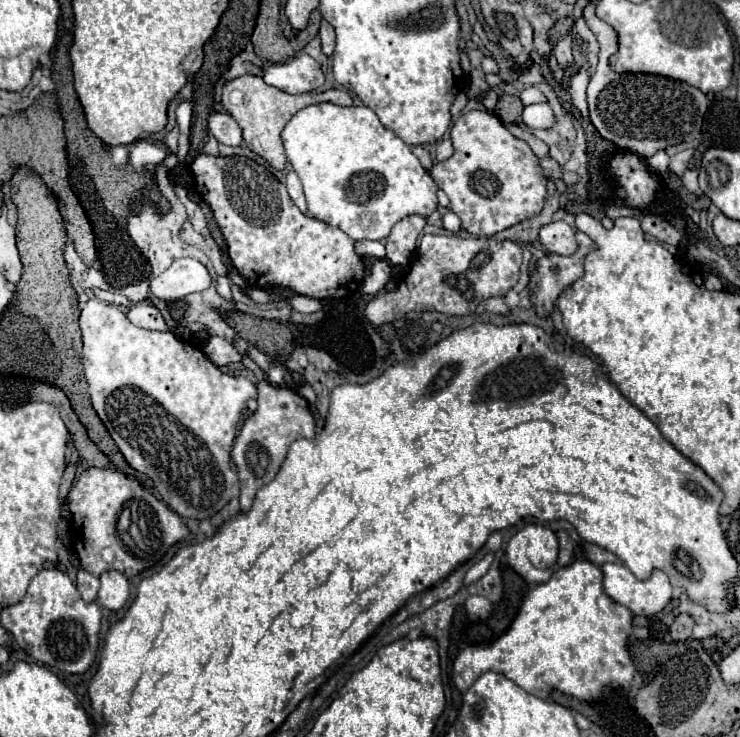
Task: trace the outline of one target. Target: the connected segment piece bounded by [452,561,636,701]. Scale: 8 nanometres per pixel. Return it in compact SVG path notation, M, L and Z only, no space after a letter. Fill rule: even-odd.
M574 561L566 567L560 567L548 583L540 583L526 593L508 631L504 631L496 641L484 645L468 645L466 649L462 649L454 659L452 681L462 693L466 693L476 681L476 677L480 677L486 671L496 671L506 675L510 681L514 681L528 693L542 699L550 699L550 693L554 689L582 701L600 699L606 687L628 693L636 673L636 667L626 651L626 641L630 633L632 613L626 607L614 603L602 591L600 567L592 565L590 561Z

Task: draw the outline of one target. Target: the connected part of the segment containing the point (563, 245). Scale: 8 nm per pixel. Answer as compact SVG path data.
M552 221L548 225L542 225L538 239L548 253L572 255L578 249L574 229L566 221Z

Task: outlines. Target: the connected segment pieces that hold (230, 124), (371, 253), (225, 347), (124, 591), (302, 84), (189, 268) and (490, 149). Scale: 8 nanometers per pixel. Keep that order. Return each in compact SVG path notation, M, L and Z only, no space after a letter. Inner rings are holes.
M214 111L208 117L208 129L210 133L224 145L242 145L242 129L238 127L238 123L228 115L228 113L220 113Z
M356 241L356 253L360 257L374 257L374 259L386 257L384 243L380 243L380 241Z
M212 335L204 349L206 349L206 355L212 359L212 363L226 365L228 361L240 361L240 353L236 351L236 347L218 335Z
M108 571L100 575L100 591L98 603L110 611L118 611L128 603L130 597L130 583L118 571Z
M302 53L288 63L268 65L262 73L262 79L280 91L298 95L318 89L324 83L324 73L310 55Z
M176 259L168 271L150 279L150 291L164 301L176 301L188 293L210 287L208 269L196 259Z
M468 111L456 119L450 131L452 145L454 145L454 155L446 161L436 163L430 169L432 179L436 185L450 197L450 209L462 219L462 227L478 237L490 237L494 233L500 233L524 219L530 219L538 215L544 207L544 197L546 197L546 183L548 179L544 177L544 169L540 165L540 159L532 153L530 145L522 139L516 139L500 121L498 115L490 111ZM490 177L496 177L498 187L490 185Z

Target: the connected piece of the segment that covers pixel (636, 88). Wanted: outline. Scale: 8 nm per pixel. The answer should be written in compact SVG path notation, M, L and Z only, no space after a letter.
M592 3L584 7L582 17L600 45L600 63L586 89L590 121L596 131L620 151L632 151L640 157L652 157L660 149L692 141L702 129L702 119L708 109L706 95L688 83L658 75L616 73L608 67L610 55L618 49L616 31L596 17Z

